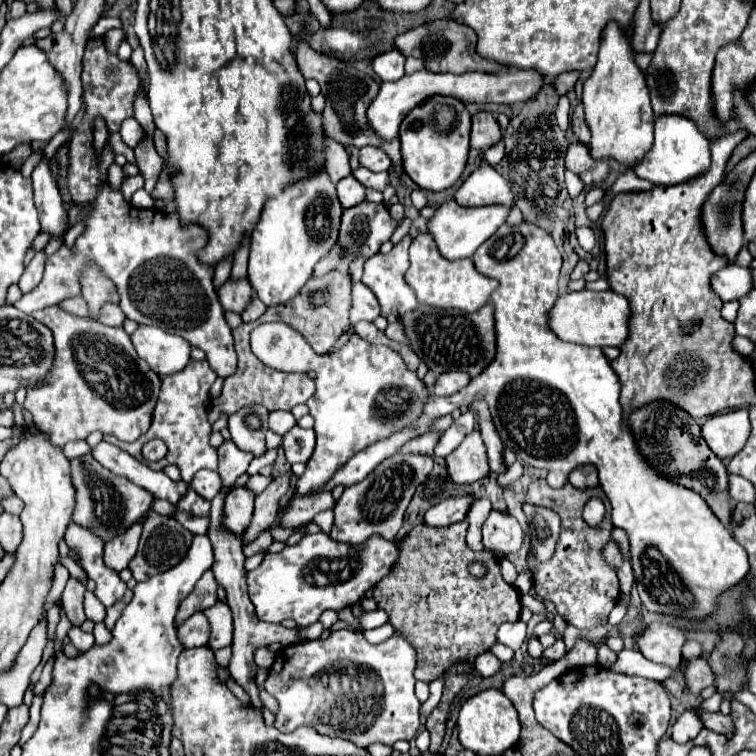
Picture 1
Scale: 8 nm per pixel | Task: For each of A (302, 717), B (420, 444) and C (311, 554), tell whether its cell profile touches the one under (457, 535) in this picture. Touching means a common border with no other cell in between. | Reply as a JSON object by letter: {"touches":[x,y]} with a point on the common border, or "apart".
{"A":{"touches":[415,651]},"B":"apart","C":{"touches":[391,566]}}

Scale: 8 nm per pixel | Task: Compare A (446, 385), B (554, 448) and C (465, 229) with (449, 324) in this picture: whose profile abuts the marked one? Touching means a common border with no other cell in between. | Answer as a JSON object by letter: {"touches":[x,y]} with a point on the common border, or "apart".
{"A":{"touches":[455,370]},"B":{"touches":[496,339]},"C":"apart"}

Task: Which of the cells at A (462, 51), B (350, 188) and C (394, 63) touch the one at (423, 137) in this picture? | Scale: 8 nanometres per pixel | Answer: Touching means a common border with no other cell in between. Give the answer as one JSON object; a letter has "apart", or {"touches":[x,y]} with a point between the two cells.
{"A":"apart","B":"apart","C":"apart"}

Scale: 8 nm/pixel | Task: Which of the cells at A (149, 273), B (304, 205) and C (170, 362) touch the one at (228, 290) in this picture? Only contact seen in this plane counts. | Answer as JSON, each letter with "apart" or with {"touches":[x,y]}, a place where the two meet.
{"A":{"touches":[219,301]},"B":{"touches":[250,284]},"C":"apart"}

